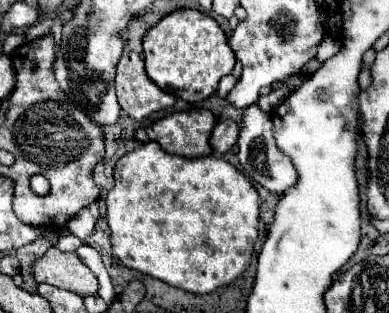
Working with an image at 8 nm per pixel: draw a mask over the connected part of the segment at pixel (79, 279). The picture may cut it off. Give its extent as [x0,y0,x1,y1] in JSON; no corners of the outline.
[32,231,98,297]

